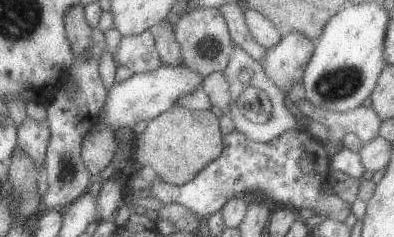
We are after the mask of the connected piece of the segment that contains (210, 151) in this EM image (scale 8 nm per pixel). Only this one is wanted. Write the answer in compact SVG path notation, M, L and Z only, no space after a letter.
M173 105L149 121L144 132L136 136L134 158L141 165L150 166L164 182L182 186L222 156L223 142L220 117L213 110L188 110Z

